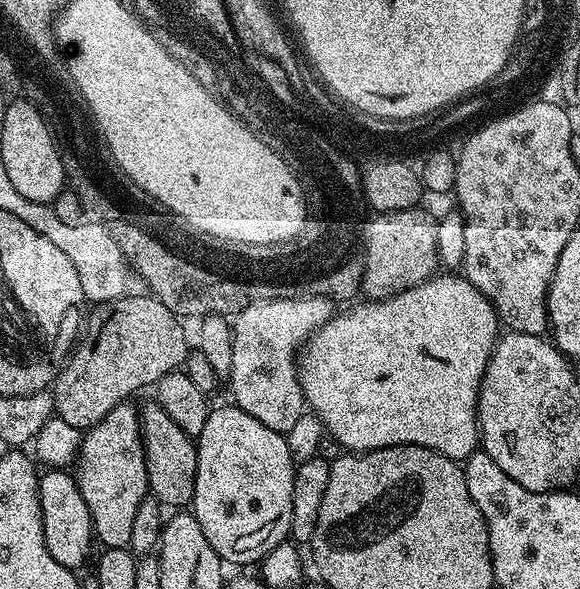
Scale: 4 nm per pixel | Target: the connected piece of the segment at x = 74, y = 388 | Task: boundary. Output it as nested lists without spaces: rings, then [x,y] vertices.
[[[150,293],[117,298],[113,302],[101,302],[90,307],[81,330],[81,337],[68,359],[59,368],[53,383],[55,414],[67,424],[78,428],[90,428],[100,422],[113,407],[120,405],[130,394],[142,386],[154,387],[167,373],[178,371],[187,358],[187,338],[177,315]]]

